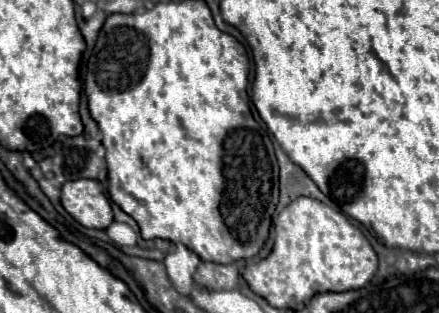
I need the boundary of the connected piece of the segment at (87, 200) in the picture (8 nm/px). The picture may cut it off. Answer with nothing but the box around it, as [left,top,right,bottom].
[62,180,112,230]

